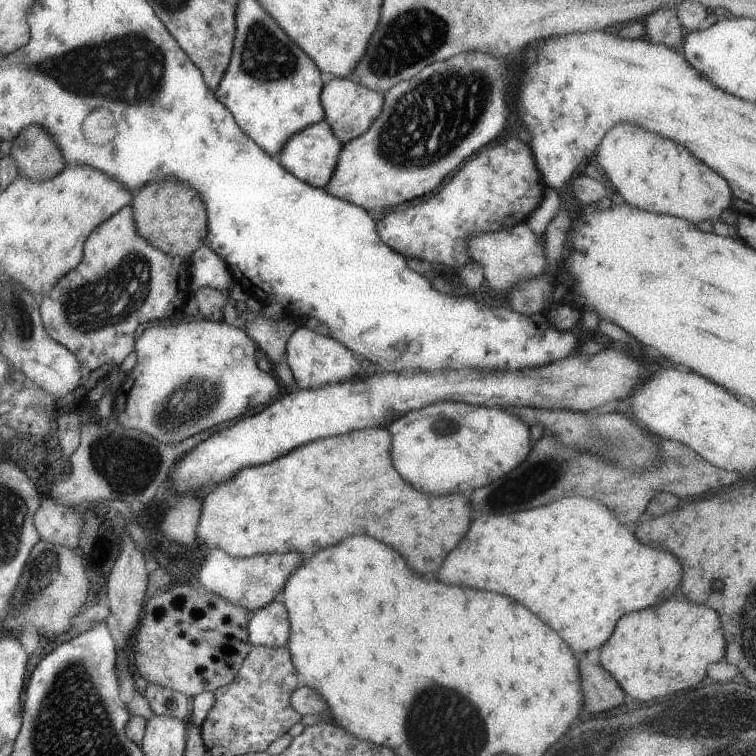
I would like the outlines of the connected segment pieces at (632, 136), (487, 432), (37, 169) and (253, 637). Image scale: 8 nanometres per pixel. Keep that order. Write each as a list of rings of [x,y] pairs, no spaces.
[[[617,124],[603,135],[596,150],[595,160],[604,170],[611,188],[639,210],[679,216],[695,224],[699,220],[717,222],[725,208],[732,208],[733,198],[727,182],[691,156],[686,148],[658,134],[631,124]]]
[[[437,401],[406,412],[386,426],[391,434],[391,460],[399,476],[415,490],[443,496],[485,486],[519,466],[529,454],[529,427],[515,415],[499,407]]]
[[[37,125],[19,131],[11,142],[9,156],[14,158],[18,176],[35,182],[53,178],[65,166],[57,145]]]
[[[272,600],[253,612],[248,620],[248,641],[251,646],[285,647],[290,622],[284,604]]]

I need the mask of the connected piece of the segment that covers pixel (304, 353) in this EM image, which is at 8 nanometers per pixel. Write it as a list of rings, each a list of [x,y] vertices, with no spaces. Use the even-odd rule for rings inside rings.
[[[295,327],[289,335],[284,351],[284,360],[291,369],[292,377],[300,389],[316,389],[341,381],[356,379],[353,374],[359,372],[359,362],[348,348],[329,336],[321,336],[305,327]]]

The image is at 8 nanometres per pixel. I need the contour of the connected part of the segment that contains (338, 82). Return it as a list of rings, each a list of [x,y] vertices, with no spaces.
[[[334,77],[322,86],[320,103],[324,112],[323,120],[327,122],[335,138],[344,145],[360,134],[363,134],[382,107],[384,93],[365,88],[352,80]]]

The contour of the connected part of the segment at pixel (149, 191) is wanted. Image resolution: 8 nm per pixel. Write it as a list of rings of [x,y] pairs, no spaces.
[[[174,180],[149,182],[133,194],[130,205],[137,234],[161,252],[185,259],[205,245],[206,210],[199,195],[183,183]]]

